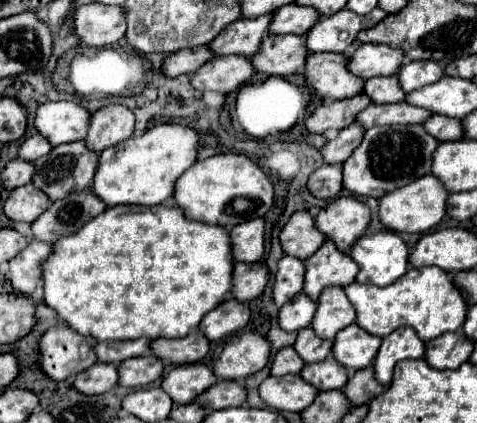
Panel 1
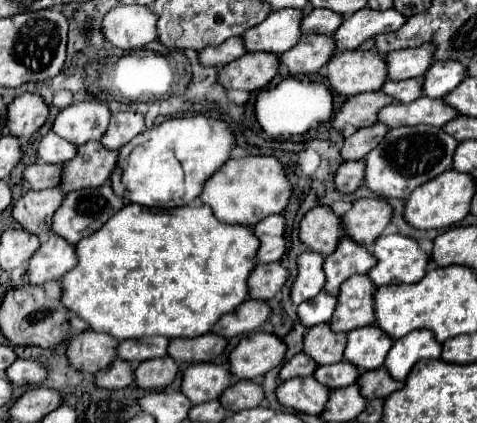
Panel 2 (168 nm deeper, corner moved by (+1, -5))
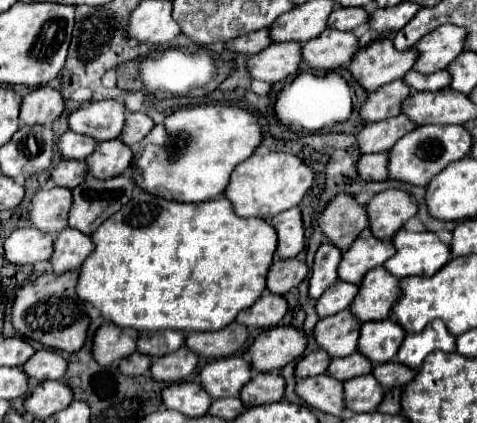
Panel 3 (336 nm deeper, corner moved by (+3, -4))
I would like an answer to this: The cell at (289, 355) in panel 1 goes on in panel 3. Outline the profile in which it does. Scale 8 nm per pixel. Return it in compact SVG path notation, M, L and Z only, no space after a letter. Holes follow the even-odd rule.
M316 350L308 356L304 356L298 366L296 366L296 376L300 378L308 378L308 376L320 376L328 370L328 364L330 364L330 356L324 352L324 350Z

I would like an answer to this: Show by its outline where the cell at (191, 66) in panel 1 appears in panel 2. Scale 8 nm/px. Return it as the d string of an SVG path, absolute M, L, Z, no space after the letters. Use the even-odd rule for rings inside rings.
M230 37L218 47L206 47L198 53L198 61L202 67L212 67L212 65L226 65L246 53L242 39L240 37Z

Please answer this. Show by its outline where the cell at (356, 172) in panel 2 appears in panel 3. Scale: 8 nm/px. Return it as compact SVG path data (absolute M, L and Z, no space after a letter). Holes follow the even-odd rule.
M388 152L380 154L364 154L358 162L358 172L364 180L388 180Z

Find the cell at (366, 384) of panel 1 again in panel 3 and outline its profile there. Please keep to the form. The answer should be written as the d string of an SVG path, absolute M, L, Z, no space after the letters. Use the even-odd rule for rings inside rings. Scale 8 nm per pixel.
M386 362L374 366L372 374L384 388L396 388L396 386L406 386L418 374L418 370L408 368L400 362Z

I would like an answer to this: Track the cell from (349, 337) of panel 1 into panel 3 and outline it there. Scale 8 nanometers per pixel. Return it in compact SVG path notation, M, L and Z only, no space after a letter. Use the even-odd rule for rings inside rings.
M392 318L382 322L364 322L358 350L372 362L390 362L396 358L404 336L406 330Z

